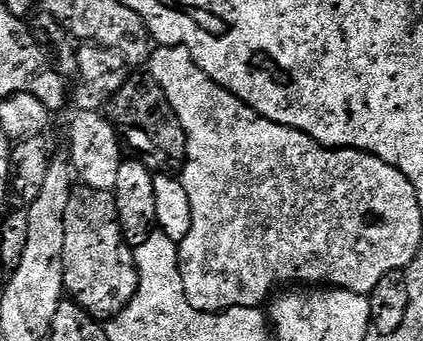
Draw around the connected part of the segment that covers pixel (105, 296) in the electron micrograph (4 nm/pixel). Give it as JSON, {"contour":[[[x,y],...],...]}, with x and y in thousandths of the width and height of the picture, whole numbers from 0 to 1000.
{"contour":[[[182,543],[163,563],[158,613],[149,625],[149,777],[151,862],[170,886],[189,894],[206,921],[232,941],[255,941],[279,924],[310,871],[324,856],[324,768],[314,760],[317,727],[296,707],[286,683],[286,657],[277,651],[277,604],[265,560],[215,554],[199,543]]]}

